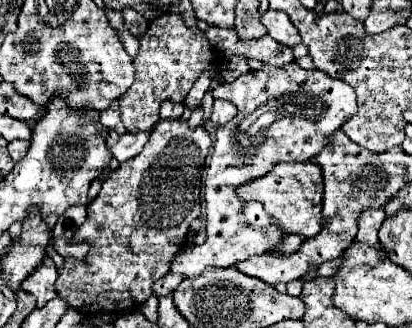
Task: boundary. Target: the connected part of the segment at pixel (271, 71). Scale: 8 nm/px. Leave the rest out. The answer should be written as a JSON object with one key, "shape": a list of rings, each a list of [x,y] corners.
{"shape":[[[296,62],[284,64],[280,68],[276,66],[262,66],[260,70],[250,70],[248,74],[242,74],[230,84],[218,84],[212,88],[214,98],[224,98],[232,102],[238,108],[238,114],[224,126],[218,126],[216,140],[212,146],[208,170],[206,170],[206,242],[202,246],[184,248],[174,260],[172,260],[172,272],[182,276],[200,276],[206,266],[218,266],[218,268],[230,268],[238,262],[244,262],[252,256],[260,254],[280,254],[280,244],[286,236],[282,228],[276,228],[272,224],[272,216],[266,214],[264,206],[260,202],[246,202],[240,200],[236,194],[236,188],[240,184],[252,182],[260,176],[266,176],[276,164],[296,160],[296,162],[310,162],[314,156],[318,156],[320,148],[332,142],[332,136],[356,114],[356,94],[348,84],[342,80],[330,78],[328,74],[320,70],[304,70]]]}

